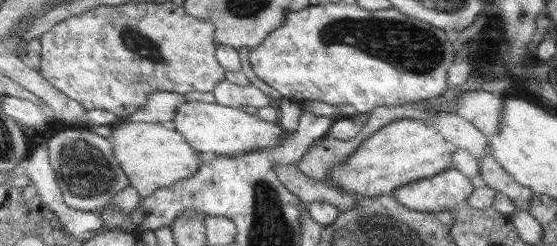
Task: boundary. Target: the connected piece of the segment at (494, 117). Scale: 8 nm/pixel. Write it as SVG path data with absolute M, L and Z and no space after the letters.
M478 90L458 96L456 113L474 123L487 137L498 134L502 122L503 99L497 94Z

